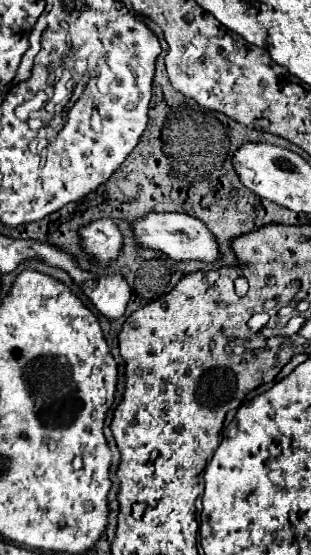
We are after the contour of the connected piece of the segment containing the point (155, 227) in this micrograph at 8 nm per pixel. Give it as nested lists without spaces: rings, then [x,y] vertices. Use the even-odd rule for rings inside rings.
[[[148,214],[146,218],[134,222],[134,236],[140,246],[148,246],[168,254],[174,260],[200,260],[200,262],[216,262],[220,258],[218,242],[214,234],[206,228],[206,224],[188,214]]]

